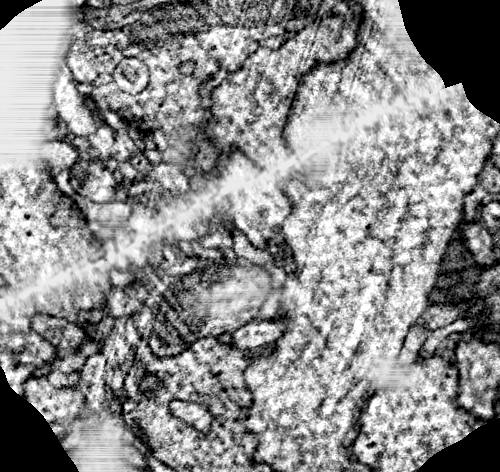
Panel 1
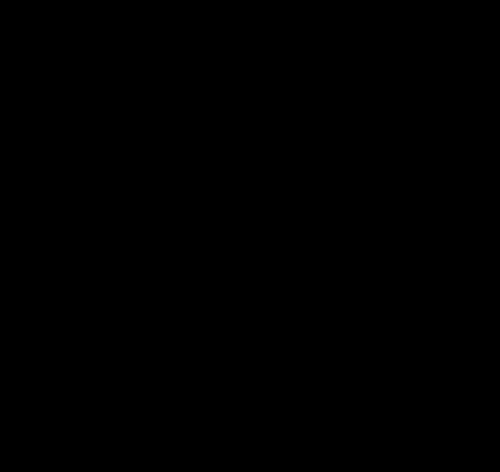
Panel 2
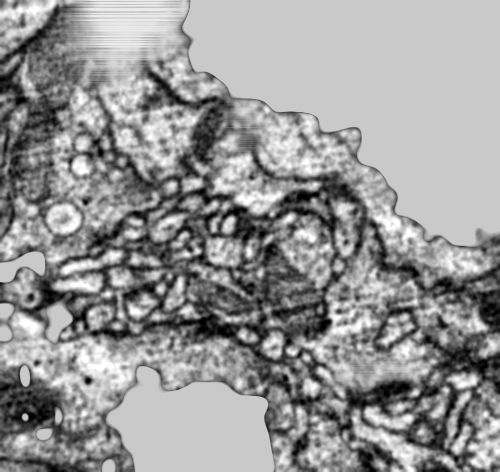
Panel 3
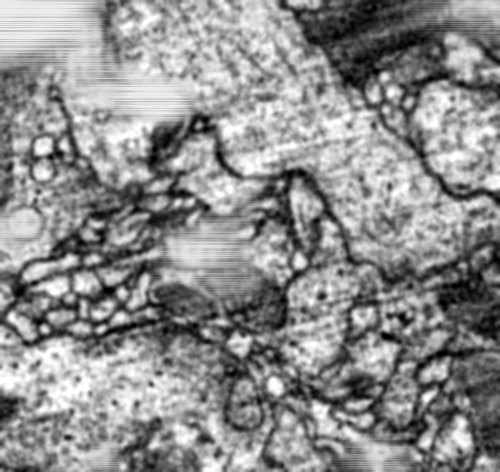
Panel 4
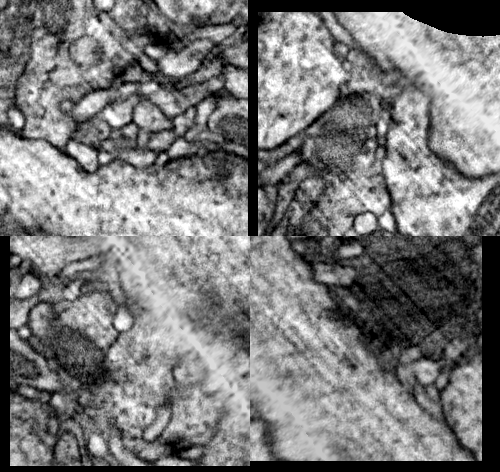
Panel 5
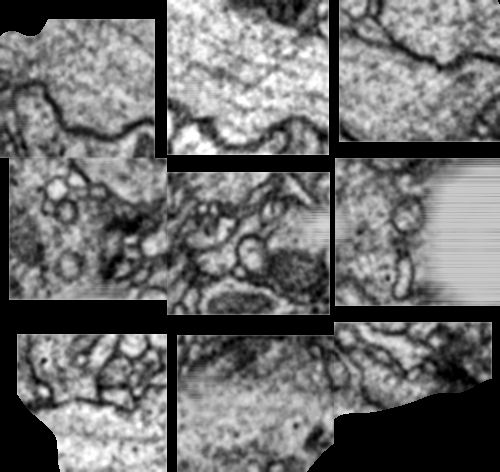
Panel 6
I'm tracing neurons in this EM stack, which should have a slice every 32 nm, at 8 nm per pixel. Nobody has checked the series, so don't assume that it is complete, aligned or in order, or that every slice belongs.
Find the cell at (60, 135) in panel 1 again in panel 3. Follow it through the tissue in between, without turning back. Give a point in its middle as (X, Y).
(76, 307)

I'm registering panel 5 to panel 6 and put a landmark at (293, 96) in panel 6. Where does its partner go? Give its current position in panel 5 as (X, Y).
(345, 424)

